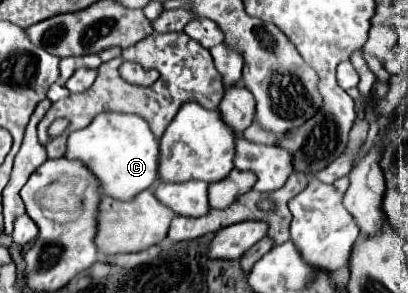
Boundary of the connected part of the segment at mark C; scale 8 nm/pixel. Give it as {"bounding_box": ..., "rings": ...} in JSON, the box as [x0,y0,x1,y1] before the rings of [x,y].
{"bounding_box":[66,112,160,200],"rings":[[[102,112],[86,128],[68,136],[66,158],[82,160],[100,180],[102,194],[130,200],[158,180],[160,138],[142,116],[124,112]]]}

